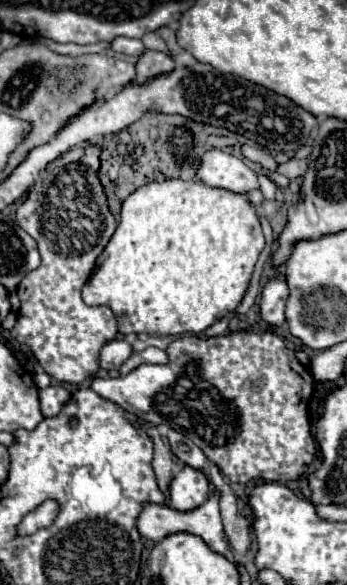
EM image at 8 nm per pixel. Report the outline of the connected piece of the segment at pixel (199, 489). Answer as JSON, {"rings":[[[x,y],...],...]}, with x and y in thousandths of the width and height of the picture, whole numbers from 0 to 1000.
{"rings":[[[548,795],[524,798],[490,826],[490,863],[501,870],[559,870],[582,863],[605,846],[605,822],[588,805]]]}

